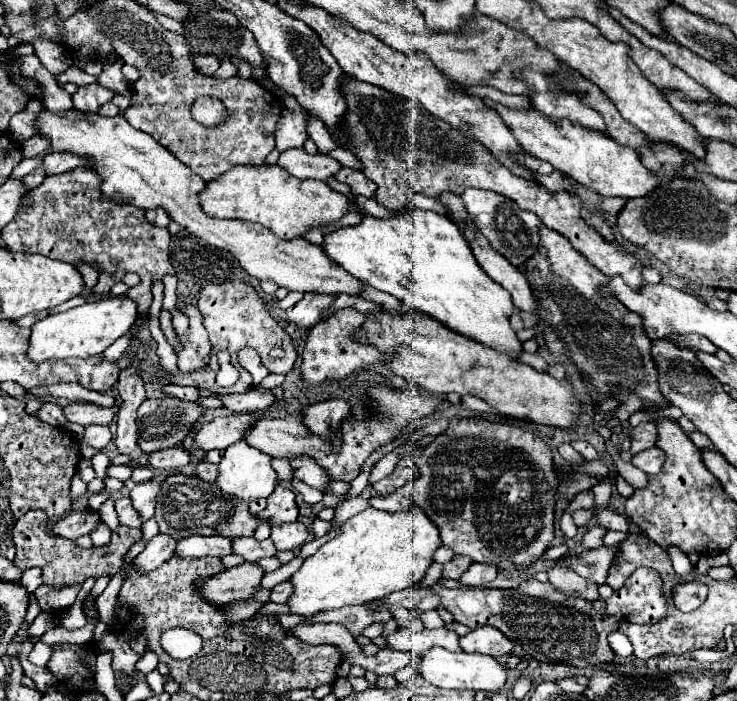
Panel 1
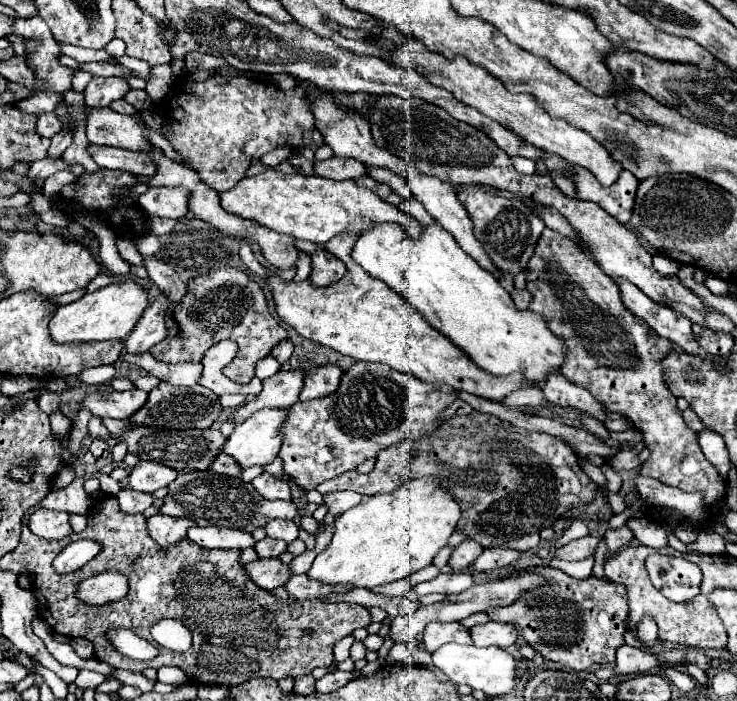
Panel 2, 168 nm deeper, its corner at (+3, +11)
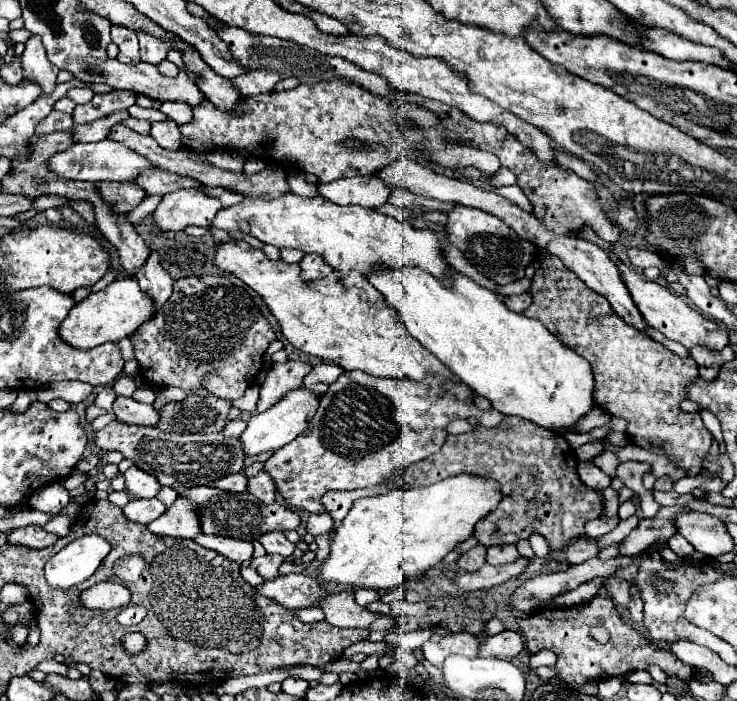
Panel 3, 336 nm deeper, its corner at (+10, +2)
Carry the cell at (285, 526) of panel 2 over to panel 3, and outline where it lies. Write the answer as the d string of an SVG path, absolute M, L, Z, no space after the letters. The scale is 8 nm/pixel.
M280 531L266 533L266 535L262 535L258 541L260 541L262 547L266 549L266 553L278 553L278 555L282 555L282 557L290 557L290 555L294 553L294 549L296 549L296 545L290 543L290 541L284 537L284 533L280 533Z

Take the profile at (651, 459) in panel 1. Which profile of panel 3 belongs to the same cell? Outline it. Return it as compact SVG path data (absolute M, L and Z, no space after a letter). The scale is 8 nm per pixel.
M582 461L582 463L578 463L578 477L580 477L580 481L584 481L584 485L588 485L590 489L606 489L608 485L610 485L610 477L602 471L602 469L598 469L592 461Z

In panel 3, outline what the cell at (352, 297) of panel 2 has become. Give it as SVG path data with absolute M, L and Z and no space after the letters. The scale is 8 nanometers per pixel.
M244 239L216 243L214 265L252 287L278 319L284 337L308 355L332 361L346 371L360 369L374 377L408 377L414 381L422 381L428 373L454 377L438 357L408 333L384 295L360 273L332 271L328 277L304 281L298 265L272 261Z

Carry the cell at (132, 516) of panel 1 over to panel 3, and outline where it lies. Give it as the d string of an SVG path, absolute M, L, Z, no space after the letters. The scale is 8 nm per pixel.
M130 499L130 503L122 511L130 521L148 525L166 511L166 505L158 499L134 499L134 501Z

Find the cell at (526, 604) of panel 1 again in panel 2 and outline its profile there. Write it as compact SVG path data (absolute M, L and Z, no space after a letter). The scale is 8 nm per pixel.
M531 566L529 572L543 576L545 584L535 588L535 592L527 592L527 596L519 596L515 604L487 610L487 616L495 622L517 626L537 654L569 670L587 670L591 664L615 662L617 649L625 644L623 626L629 614L627 586L593 576L575 580L549 566Z

